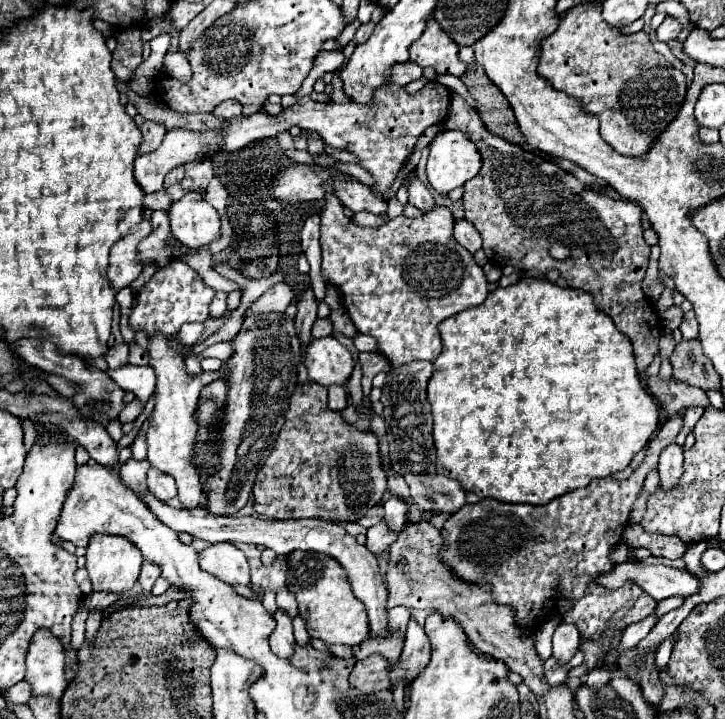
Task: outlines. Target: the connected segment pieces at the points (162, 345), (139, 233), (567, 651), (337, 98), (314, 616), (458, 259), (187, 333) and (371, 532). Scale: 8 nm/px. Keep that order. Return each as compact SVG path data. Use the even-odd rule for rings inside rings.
M155 334L149 338L149 366L155 370L157 376L157 386L155 386L155 408L149 414L149 430L147 430L147 446L149 446L149 456L147 460L151 462L153 468L167 472L175 478L177 488L179 488L179 500L183 508L195 508L197 500L201 498L201 478L197 476L197 468L189 468L189 456L193 456L193 436L197 434L197 416L195 416L195 406L199 392L205 384L211 384L215 380L227 377L229 371L222 367L215 372L203 371L199 376L191 376L185 368L183 354L177 352L169 344L169 336L159 336Z
M143 220L137 226L133 226L131 232L127 232L111 248L107 278L109 278L109 284L111 284L111 288L115 292L119 292L121 288L129 286L141 274L141 264L137 260L137 244L145 236L149 236L149 230L151 230L149 220Z
M561 622L553 634L553 658L559 664L567 664L571 656L577 652L579 642L581 642L579 630L573 624Z
M339 74L333 78L333 82L331 82L331 86L333 86L333 92L331 92L331 96L329 96L329 100L331 102L347 102L349 98L345 96L345 92L343 92L343 88L341 88L341 78L339 78Z
M293 552L287 568L287 588L299 602L299 614L307 620L307 632L311 638L321 638L327 644L355 646L369 636L365 606L355 598L347 572L335 558Z
M337 196L325 198L325 210L321 212L321 276L325 282L341 288L345 310L349 312L353 324L361 334L377 338L379 352L389 360L391 366L401 366L413 360L433 362L443 350L443 342L437 330L439 322L461 310L479 306L489 294L483 268L477 266L473 254L453 238L453 222L453 214L443 206L437 206L433 212L429 212L429 216L397 216L377 228L357 226L343 214L343 206Z
M205 322L202 323L185 323L181 326L181 330L179 330L179 334L181 334L181 338L183 338L183 342L187 342L187 344L195 344L195 340L201 336L201 332L204 330Z
M381 520L379 524L375 524L375 526L371 526L369 530L367 530L367 548L373 552L373 554L379 554L379 552L383 552L383 550L387 550L389 548L389 544L393 544L393 540L397 540L397 532L393 532L393 530L389 530L389 526L387 526L387 522L385 520Z

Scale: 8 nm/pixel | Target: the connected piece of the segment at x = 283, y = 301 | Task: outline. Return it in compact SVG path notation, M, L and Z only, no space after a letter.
M277 282L275 286L271 286L249 310L249 312L285 312L287 306L293 302L293 290L289 292L289 286L285 282Z

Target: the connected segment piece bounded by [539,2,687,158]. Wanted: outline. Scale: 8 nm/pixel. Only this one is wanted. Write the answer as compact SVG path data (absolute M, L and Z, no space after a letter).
M601 2L577 4L563 16L559 28L541 44L539 76L547 78L557 90L579 98L583 108L601 120L601 136L619 154L639 158L647 154L653 140L677 116L687 92L685 74L679 68L667 66L667 60L653 50L647 32L623 34L617 26L607 24L601 16Z

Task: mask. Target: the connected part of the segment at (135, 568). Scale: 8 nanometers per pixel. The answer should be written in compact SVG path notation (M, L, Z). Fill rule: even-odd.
M93 534L89 538L87 546L87 572L93 582L95 592L115 592L115 594L125 594L133 588L133 584L139 578L141 570L141 550L137 550L131 540L125 540L123 536L111 536L111 534Z

